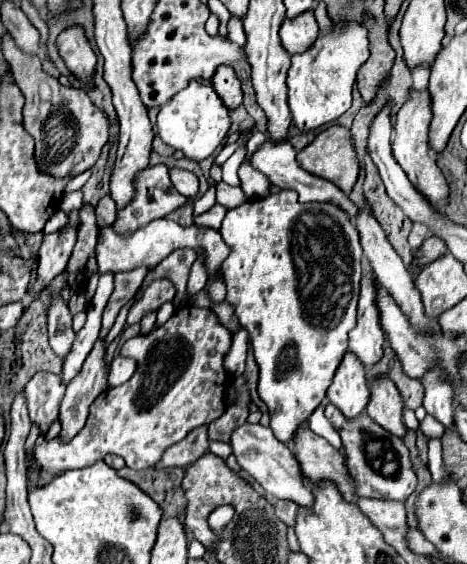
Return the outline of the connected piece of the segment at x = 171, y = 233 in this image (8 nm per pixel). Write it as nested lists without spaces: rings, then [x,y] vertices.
[[[159,218],[159,220],[153,220],[151,224],[147,224],[145,228],[139,228],[129,238],[117,236],[113,228],[103,228],[99,234],[99,242],[97,242],[99,274],[103,274],[103,272],[125,272],[125,270],[133,270],[139,266],[153,268],[177,248],[191,248],[191,250],[195,250],[197,256],[203,256],[203,266],[205,266],[207,276],[209,276],[207,286],[205,286],[207,296],[213,304],[223,302],[227,288],[225,288],[225,280],[219,274],[219,270],[221,270],[221,264],[225,262],[225,258],[229,256],[229,248],[225,244],[225,240],[221,238],[221,232],[207,228],[207,226],[197,226],[197,224],[179,226],[167,218]]]

